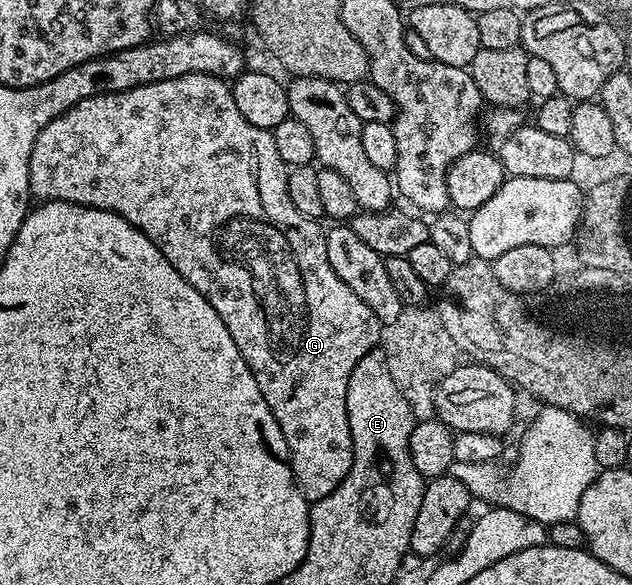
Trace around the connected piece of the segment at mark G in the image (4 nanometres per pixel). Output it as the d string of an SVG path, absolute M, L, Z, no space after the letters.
M187 73L183 77L171 77L171 81L155 81L151 85L139 85L135 89L127 89L123 93L92 95L83 101L79 101L79 105L75 105L69 111L64 111L59 117L55 117L55 121L51 121L42 129L35 141L35 149L31 149L29 194L37 201L63 199L66 203L79 203L85 207L98 207L104 211L114 211L119 217L123 217L128 221L131 226L139 228L156 245L159 253L163 253L163 257L167 257L167 261L171 261L173 268L208 301L211 309L215 309L215 313L219 313L219 317L223 317L223 325L227 325L231 337L235 337L235 345L239 345L239 353L243 353L243 361L247 361L247 365L251 369L251 373L255 377L255 381L259 385L259 389L263 393L263 397L267 401L275 421L279 421L279 429L283 429L283 437L289 450L287 457L297 479L298 487L303 492L305 499L310 503L314 503L331 493L335 493L335 489L339 489L339 485L345 480L347 473L351 469L353 446L351 445L351 425L349 424L349 414L347 413L347 381L351 381L351 369L355 369L355 365L359 365L359 361L363 361L366 353L372 351L374 347L380 344L383 325L377 320L375 313L371 313L371 309L367 309L367 305L363 305L363 301L359 301L359 297L355 297L355 293L351 293L351 289L347 289L347 285L343 285L343 281L337 276L335 269L331 269L331 261L327 261L327 245L325 244L325 231L321 227L322 224L318 220L303 217L303 213L299 213L299 209L295 209L295 204L291 202L291 193L287 193L287 177L289 172L290 168L286 167L283 157L279 157L279 153L275 149L273 132L265 131L259 125L251 125L251 121L247 121L247 117L243 117L243 113L239 113L239 109L235 105L232 86L222 76Z

